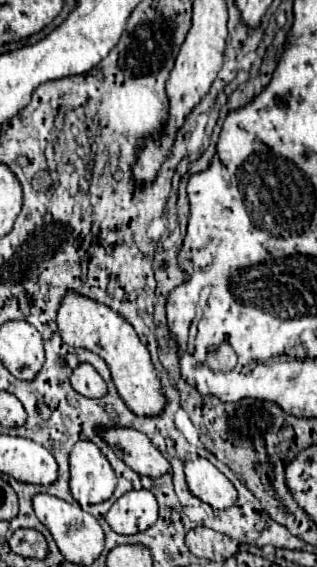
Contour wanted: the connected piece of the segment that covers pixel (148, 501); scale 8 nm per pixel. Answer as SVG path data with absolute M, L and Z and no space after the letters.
M129 491L121 495L107 511L105 521L115 533L133 535L145 531L157 521L157 499L151 491Z

